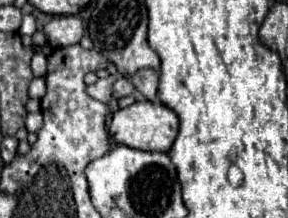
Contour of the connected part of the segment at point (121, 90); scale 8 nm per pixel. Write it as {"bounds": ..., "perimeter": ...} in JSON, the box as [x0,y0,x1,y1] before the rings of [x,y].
{"bounds":[114,77,134,99],"perimeter":[[[118,77],[118,79],[114,81],[114,99],[120,99],[120,97],[132,95],[132,93],[134,93],[134,85],[130,83],[130,79]]]}

